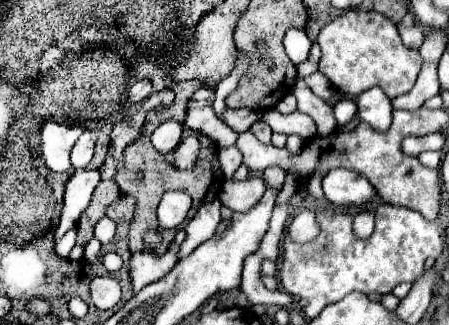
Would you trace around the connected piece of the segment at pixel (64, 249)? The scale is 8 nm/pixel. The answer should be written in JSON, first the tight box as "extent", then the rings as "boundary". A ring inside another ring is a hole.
{"extent":[55,229,77,260],"boundary":[[[71,229],[67,231],[67,234],[61,238],[61,240],[57,240],[55,242],[55,252],[57,252],[57,256],[61,258],[61,260],[67,260],[69,258],[69,252],[71,252],[71,248],[75,246],[77,238],[77,229]]]}

